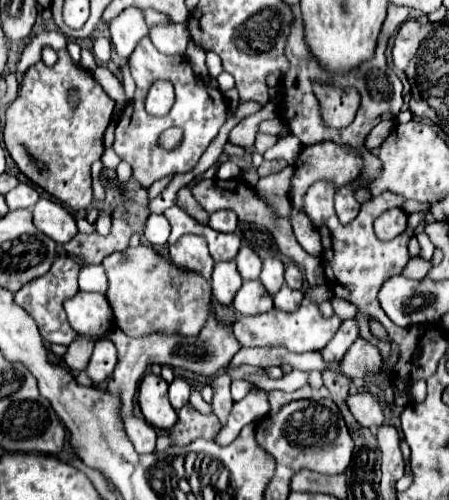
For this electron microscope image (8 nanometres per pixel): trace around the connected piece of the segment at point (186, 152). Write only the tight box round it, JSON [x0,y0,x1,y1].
[114,36,228,188]

